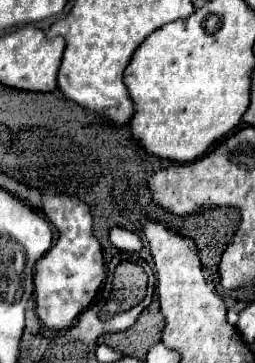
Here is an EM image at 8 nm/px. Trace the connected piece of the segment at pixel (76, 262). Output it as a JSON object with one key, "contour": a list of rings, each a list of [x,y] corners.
{"contour":[[[40,191],[42,213],[56,225],[60,237],[56,245],[36,263],[34,269],[34,291],[36,291],[36,313],[46,327],[62,329],[68,327],[76,315],[80,315],[96,298],[106,273],[102,249],[92,233],[92,211],[90,207],[72,195]]]}

